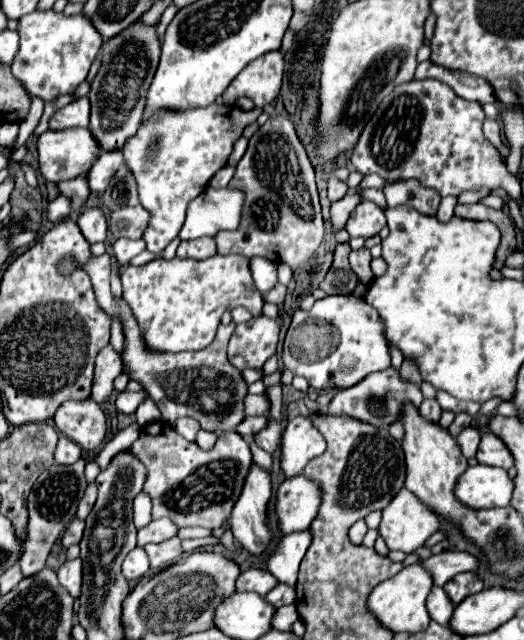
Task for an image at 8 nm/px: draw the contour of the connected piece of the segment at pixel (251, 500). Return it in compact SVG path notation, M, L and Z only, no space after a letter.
M252 466L244 490L238 498L238 502L234 504L232 516L230 516L230 524L232 524L232 534L234 538L242 544L242 548L246 548L252 556L266 556L270 552L274 534L268 526L268 502L272 498L272 484L270 484L270 476L268 472L264 472L260 466Z

